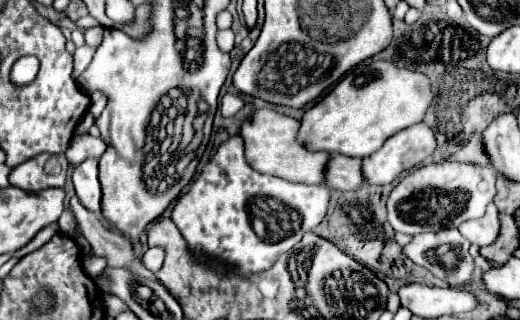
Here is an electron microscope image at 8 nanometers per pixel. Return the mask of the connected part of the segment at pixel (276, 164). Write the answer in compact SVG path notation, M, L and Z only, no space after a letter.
M260 109L252 115L252 121L242 125L240 135L244 137L246 143L246 161L250 163L250 167L254 167L258 173L268 173L268 175L276 175L276 177L284 177L284 179L292 179L292 181L300 181L300 183L324 183L326 179L326 163L330 161L330 153L322 153L322 151L308 151L306 147L302 147L302 143L298 143L296 135L298 135L298 127L300 121L294 117L286 117L282 113L276 113L274 109Z

